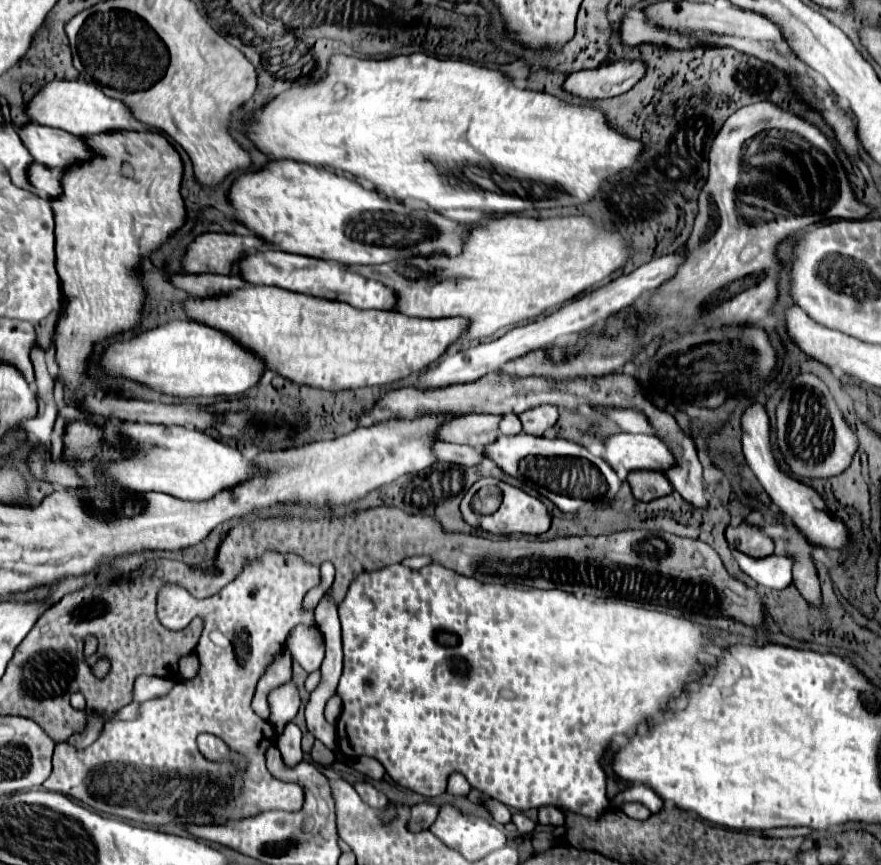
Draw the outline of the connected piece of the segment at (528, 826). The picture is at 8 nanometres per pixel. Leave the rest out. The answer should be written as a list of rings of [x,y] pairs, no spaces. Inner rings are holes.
[[[517,811],[513,813],[511,823],[515,823],[515,827],[517,827],[517,831],[519,831],[519,833],[533,833],[533,829],[535,829],[535,823],[533,823],[527,815],[517,813]]]

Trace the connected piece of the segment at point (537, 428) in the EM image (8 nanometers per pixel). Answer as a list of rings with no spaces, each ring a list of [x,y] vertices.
[[[539,405],[519,415],[525,433],[529,435],[543,435],[549,427],[553,427],[559,419],[559,409],[555,405]]]

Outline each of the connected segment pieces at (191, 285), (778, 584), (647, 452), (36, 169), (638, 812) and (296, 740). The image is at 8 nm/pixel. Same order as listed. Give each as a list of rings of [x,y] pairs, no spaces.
[[[173,273],[169,281],[173,287],[183,289],[197,299],[211,297],[211,295],[215,297],[231,289],[249,285],[243,283],[243,279],[239,279],[237,275],[217,275],[217,273]]]
[[[733,551],[743,573],[747,573],[755,583],[769,589],[785,589],[791,585],[791,567],[793,561],[785,555],[769,555],[763,559],[751,559],[741,551]]]
[[[633,433],[611,435],[605,441],[605,461],[613,465],[613,469],[621,465],[625,471],[647,469],[667,473],[677,465],[673,453],[659,437]]]
[[[31,163],[31,165],[27,167],[27,179],[29,179],[31,187],[33,187],[41,197],[55,199],[55,197],[59,197],[59,193],[61,193],[61,185],[59,185],[61,173],[55,171],[55,169],[47,169],[45,165]]]
[[[639,803],[639,805],[627,805],[627,809],[623,809],[623,805],[621,806],[623,812],[630,817],[631,819],[637,819],[637,821],[645,821],[647,817],[651,815],[651,812],[645,805]]]
[[[295,723],[286,725],[283,733],[278,737],[277,747],[282,755],[283,763],[287,767],[295,767],[301,763],[301,759],[303,759],[301,739],[303,739],[303,733]]]

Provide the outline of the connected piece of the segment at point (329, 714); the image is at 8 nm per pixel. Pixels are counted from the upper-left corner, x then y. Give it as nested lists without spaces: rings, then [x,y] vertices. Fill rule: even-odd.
[[[333,695],[325,705],[325,719],[333,725],[337,721],[339,713],[341,713],[341,699],[337,695]]]

